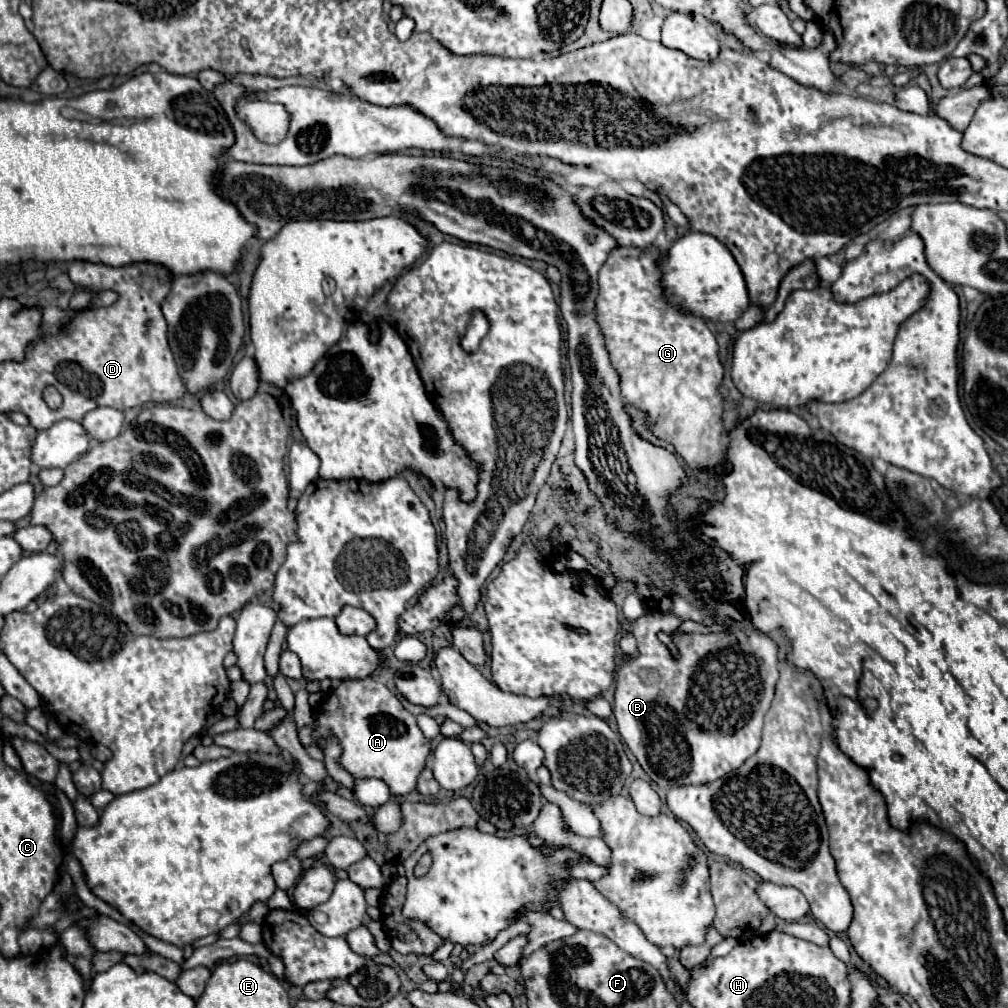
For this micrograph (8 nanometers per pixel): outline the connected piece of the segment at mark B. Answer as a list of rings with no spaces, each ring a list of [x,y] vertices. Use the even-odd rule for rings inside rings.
[[[683,595],[673,597],[673,605],[667,611],[651,609],[645,605],[645,615],[635,621],[621,621],[623,633],[631,633],[637,639],[637,655],[617,669],[615,705],[619,733],[625,739],[631,753],[637,757],[643,771],[663,789],[677,785],[701,785],[715,781],[749,759],[761,743],[761,729],[767,709],[771,707],[775,685],[779,679],[779,645],[775,639],[761,631],[749,631],[743,627],[729,627],[721,633],[683,633],[679,625],[683,621],[697,621],[701,625],[713,625],[715,615],[701,603]],[[657,633],[671,635],[677,647],[677,657],[671,655]]]

